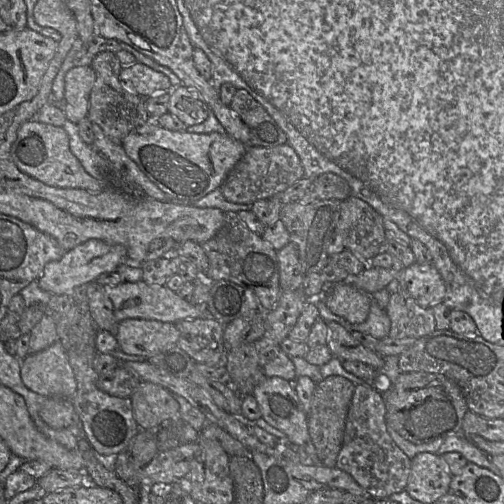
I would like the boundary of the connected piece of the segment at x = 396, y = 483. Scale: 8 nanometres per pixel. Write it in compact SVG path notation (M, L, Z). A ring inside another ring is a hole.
M368 384L356 385L335 467L350 474L375 499L388 499L392 494L406 489L411 459L389 435L384 399Z

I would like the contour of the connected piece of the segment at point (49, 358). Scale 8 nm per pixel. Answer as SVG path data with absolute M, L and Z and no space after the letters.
M59 339L50 347L22 359L20 375L27 388L45 397L72 400L77 390L68 353Z

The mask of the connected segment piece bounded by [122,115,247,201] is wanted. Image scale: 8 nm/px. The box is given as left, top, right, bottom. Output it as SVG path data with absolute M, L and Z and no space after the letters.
M150 115L147 123L127 134L122 145L147 178L170 198L191 201L221 189L226 177L247 150L245 144L226 133L173 131L158 125Z

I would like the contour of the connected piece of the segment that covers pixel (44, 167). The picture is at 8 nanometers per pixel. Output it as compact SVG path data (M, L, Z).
M27 120L19 128L17 138L11 148L13 162L18 169L46 185L61 188L81 188L93 193L101 192L106 183L91 176L71 152L69 136L61 126L41 121Z

